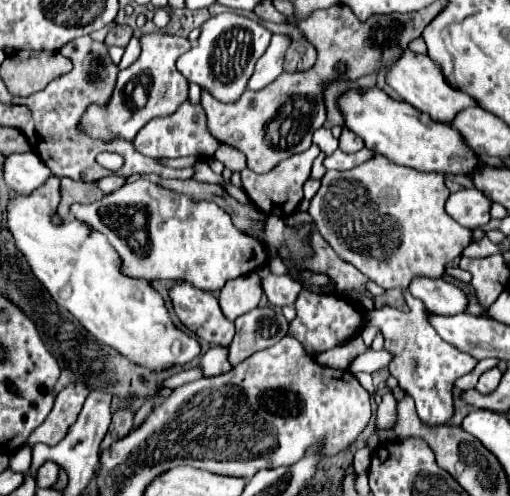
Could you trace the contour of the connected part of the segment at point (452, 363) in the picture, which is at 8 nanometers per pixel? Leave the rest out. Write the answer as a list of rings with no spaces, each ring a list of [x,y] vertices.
[[[402,290],[404,300],[408,304],[408,312],[400,312],[394,308],[380,308],[370,314],[366,314],[364,326],[377,326],[384,334],[384,348],[394,354],[394,360],[390,362],[390,374],[398,378],[400,386],[406,394],[410,394],[416,402],[416,410],[422,422],[434,426],[434,424],[446,424],[452,418],[454,402],[452,402],[452,386],[454,380],[462,374],[468,374],[476,368],[478,360],[470,354],[464,354],[456,348],[452,348],[448,342],[444,342],[436,330],[430,326],[426,318],[426,306],[414,298],[410,292]]]

